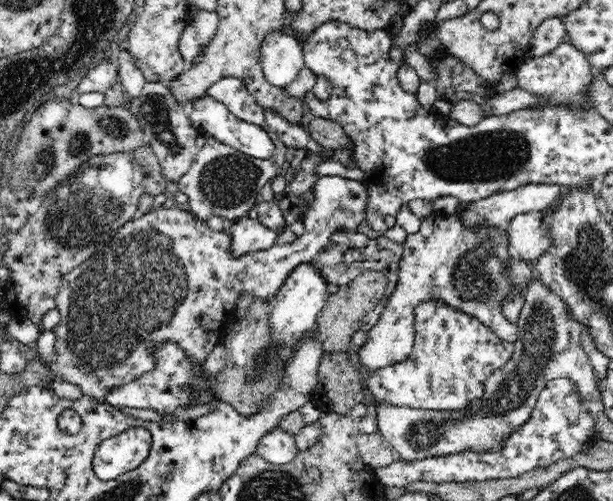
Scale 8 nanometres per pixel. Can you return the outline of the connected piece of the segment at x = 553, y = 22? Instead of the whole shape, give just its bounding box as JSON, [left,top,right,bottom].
[528,17,567,56]

